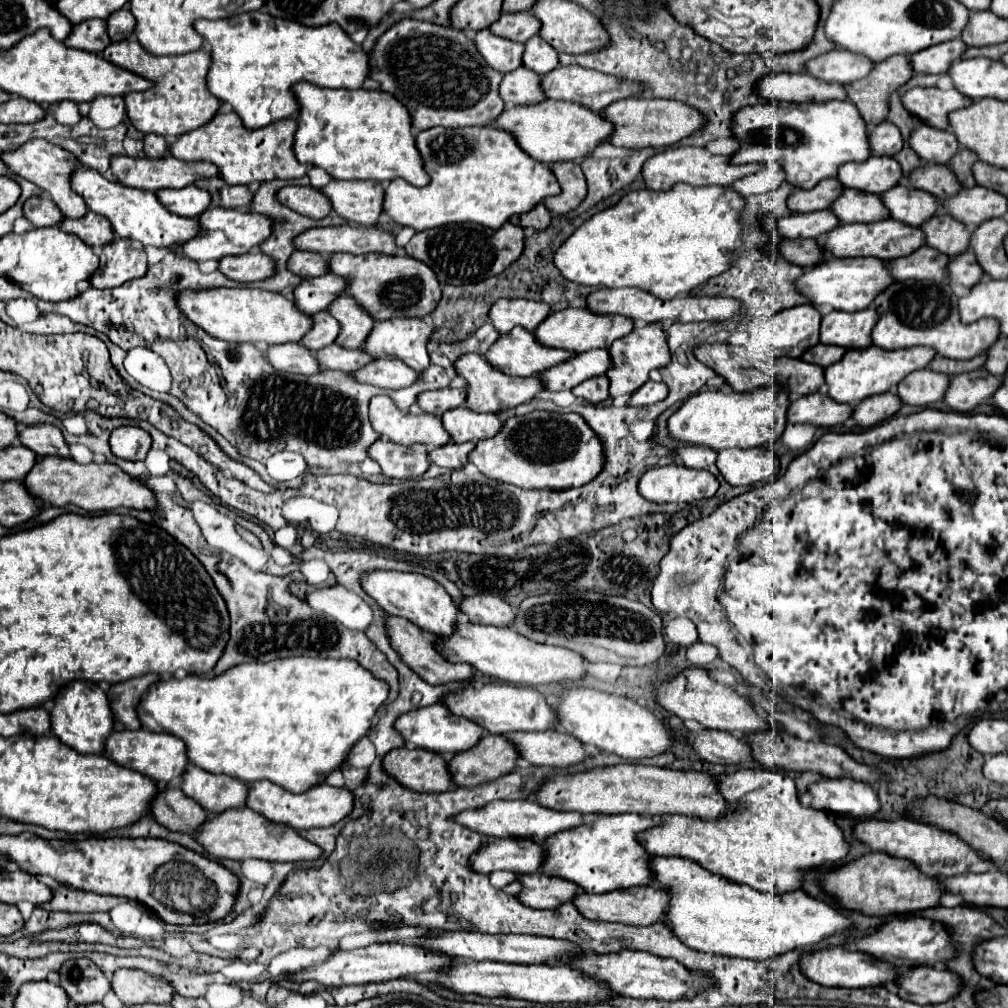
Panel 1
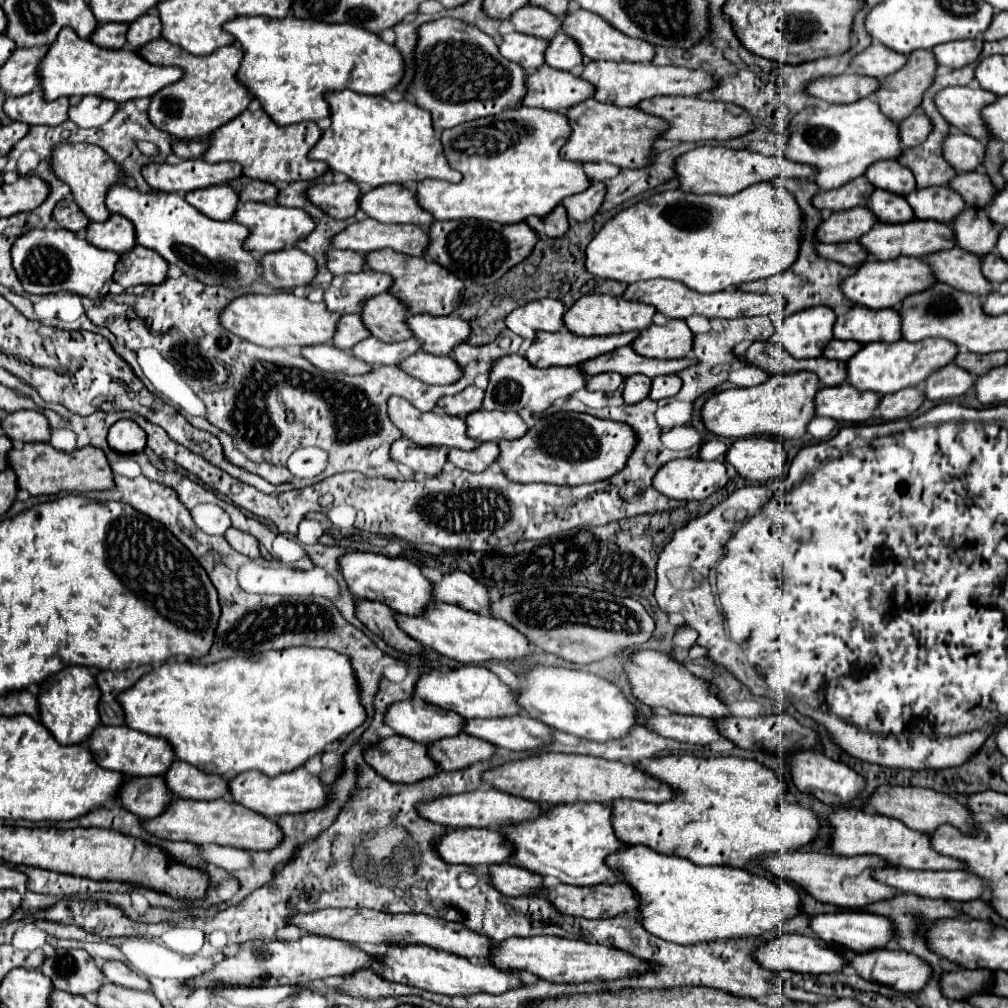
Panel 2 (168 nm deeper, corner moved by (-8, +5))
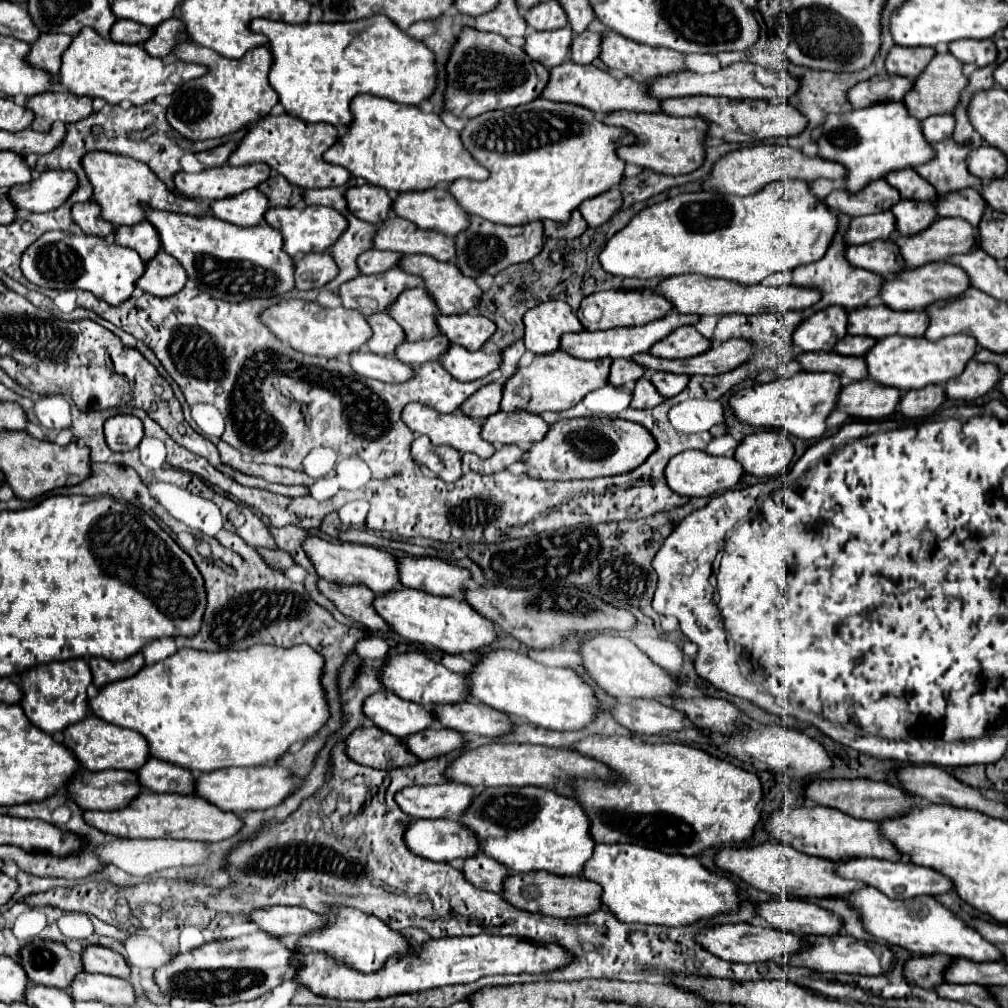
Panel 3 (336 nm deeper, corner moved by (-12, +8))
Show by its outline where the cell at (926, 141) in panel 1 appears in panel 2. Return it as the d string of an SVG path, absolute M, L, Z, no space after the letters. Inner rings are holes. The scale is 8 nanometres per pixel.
M960 131L950 133L944 141L944 157L958 173L978 169L984 161L984 151L986 145L982 141L976 141L974 137L968 137Z

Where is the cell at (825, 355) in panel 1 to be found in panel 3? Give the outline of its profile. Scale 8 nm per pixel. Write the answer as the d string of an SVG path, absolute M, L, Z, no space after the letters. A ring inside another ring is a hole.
M846 334L842 340L838 340L834 350L844 356L864 356L874 344L876 340L872 340L870 336L848 336Z

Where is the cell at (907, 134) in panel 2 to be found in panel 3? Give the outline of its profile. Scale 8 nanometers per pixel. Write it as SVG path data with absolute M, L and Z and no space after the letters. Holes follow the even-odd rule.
M940 114L940 116L930 116L920 122L922 124L922 134L924 138L932 144L936 140L944 140L952 134L954 130L954 118L950 114Z

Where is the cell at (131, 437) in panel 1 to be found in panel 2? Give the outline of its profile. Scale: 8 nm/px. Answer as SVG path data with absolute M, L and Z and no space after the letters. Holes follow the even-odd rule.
M120 419L108 431L108 445L118 453L140 453L146 447L144 429L130 419Z

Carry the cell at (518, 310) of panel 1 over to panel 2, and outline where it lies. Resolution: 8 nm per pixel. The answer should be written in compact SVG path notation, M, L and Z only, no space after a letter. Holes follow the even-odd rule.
M540 299L540 301L532 301L524 307L514 309L508 317L506 317L506 325L508 329L512 329L516 335L520 335L522 339L534 341L538 331L562 331L566 329L564 325L564 305L558 299Z

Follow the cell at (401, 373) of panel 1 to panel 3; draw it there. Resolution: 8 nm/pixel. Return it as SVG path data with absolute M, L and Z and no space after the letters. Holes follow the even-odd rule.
M450 344L448 352L444 352L444 356L438 362L452 378L460 382L472 382L498 368L500 352L494 354L484 354L484 350L468 352L458 344Z

